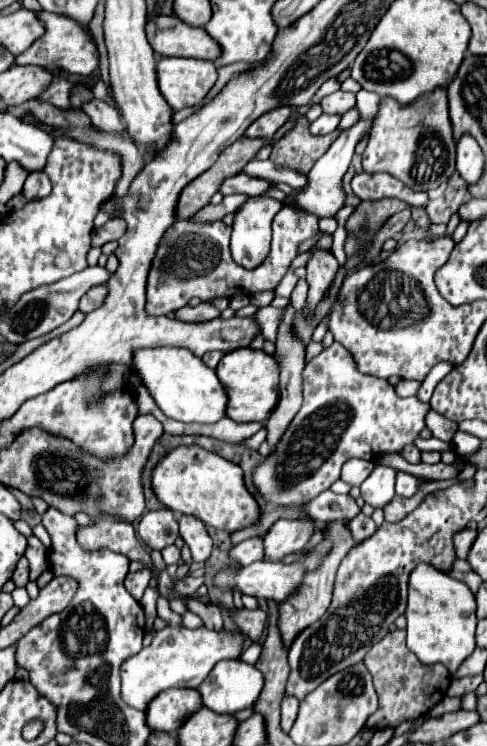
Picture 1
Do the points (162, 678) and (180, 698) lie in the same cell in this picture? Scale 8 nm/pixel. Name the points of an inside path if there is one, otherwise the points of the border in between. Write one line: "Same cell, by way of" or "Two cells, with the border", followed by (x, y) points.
Two cells, with the border (145, 712), (148, 702), (151, 701), (152, 698), (157, 697), (159, 693), (162, 693), (167, 689), (187, 688), (197, 690)

